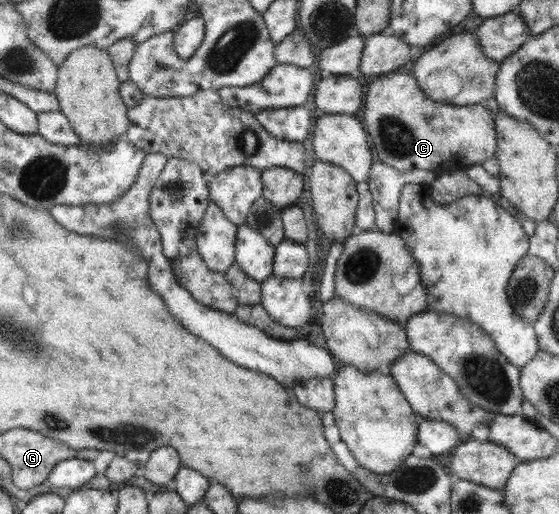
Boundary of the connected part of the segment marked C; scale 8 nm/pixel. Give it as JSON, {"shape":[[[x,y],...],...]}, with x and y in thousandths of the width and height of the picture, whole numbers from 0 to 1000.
{"shape":[[[726,138],[682,146],[662,161],[655,177],[648,239],[662,268],[671,307],[691,315],[691,321],[705,325],[716,337],[737,329],[760,329],[782,339],[816,329],[832,331],[843,321],[864,319],[884,307],[889,292],[884,228],[866,200],[810,208],[801,200],[773,196],[755,181],[741,146]]]}

